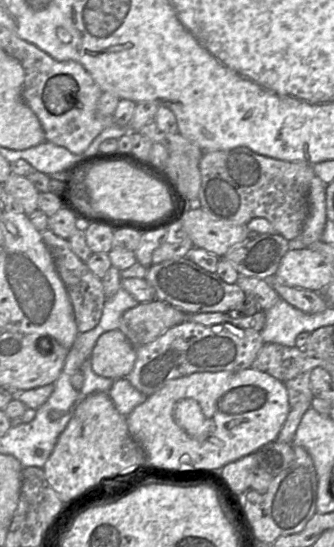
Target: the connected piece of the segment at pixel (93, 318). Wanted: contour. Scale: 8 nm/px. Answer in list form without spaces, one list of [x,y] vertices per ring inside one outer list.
[[[48,228],[40,233],[44,243],[52,254],[56,269],[71,300],[78,332],[84,333],[93,329],[100,321],[106,301],[102,280],[71,250],[68,239],[55,235]]]

